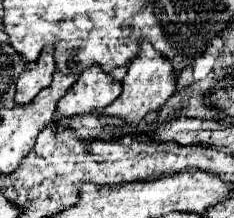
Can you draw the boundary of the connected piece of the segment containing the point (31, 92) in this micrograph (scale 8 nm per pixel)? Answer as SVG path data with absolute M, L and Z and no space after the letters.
M46 46L40 54L40 58L34 62L32 68L24 70L18 76L16 82L16 104L28 104L36 98L36 94L50 86L52 82L52 74L56 70L56 62L54 62L54 46Z

